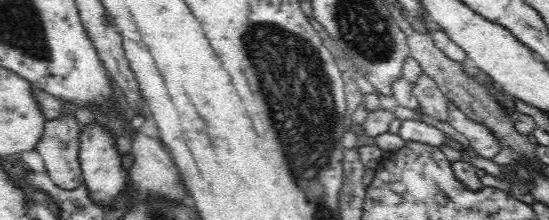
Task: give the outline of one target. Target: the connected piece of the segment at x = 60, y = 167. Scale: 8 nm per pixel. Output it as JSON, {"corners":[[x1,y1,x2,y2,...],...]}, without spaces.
{"corners":[[67,107,68,112,62,117,45,119,42,134,33,148,40,154,50,180,67,190,73,190,83,181,76,156,80,126,74,119,74,108]]}

